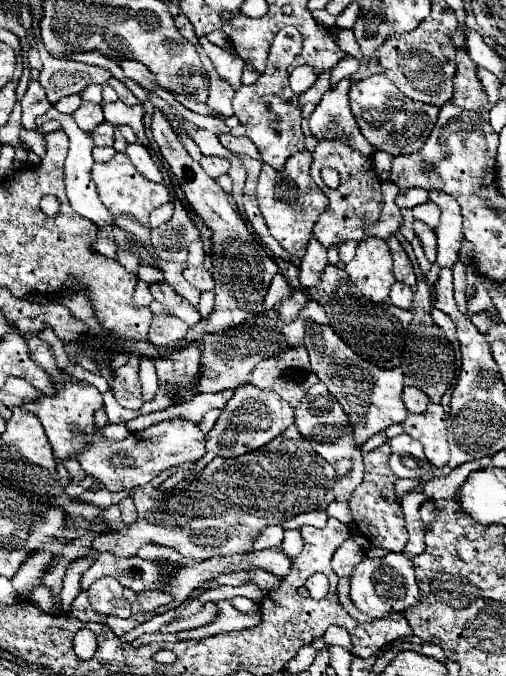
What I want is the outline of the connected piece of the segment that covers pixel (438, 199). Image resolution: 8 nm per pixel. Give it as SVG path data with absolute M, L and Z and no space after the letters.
M430 191L430 201L440 205L440 221L436 227L437 259L440 267L452 267L460 259L462 247L462 215L458 203L442 191Z

